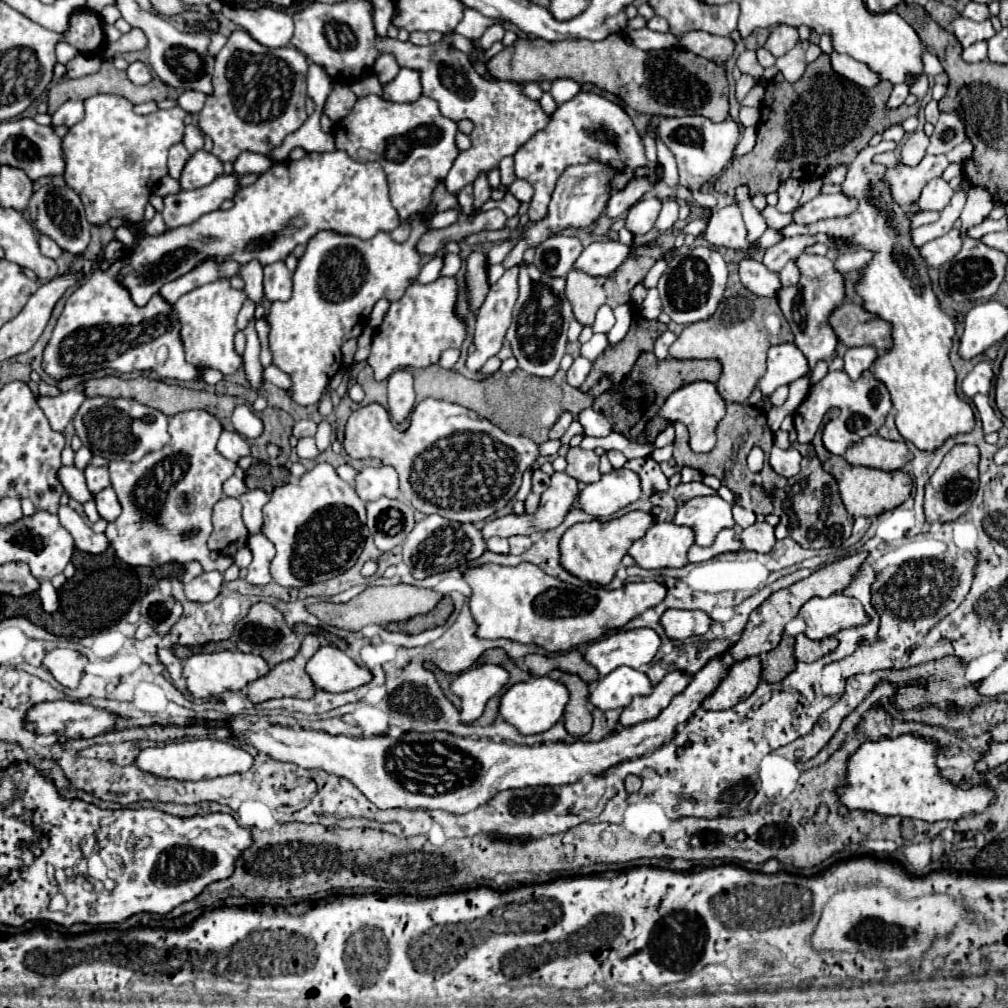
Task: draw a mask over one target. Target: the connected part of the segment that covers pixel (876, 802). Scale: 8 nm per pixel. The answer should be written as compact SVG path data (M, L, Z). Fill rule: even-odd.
M901 735L897 739L881 739L877 743L863 743L857 753L849 759L847 765L847 787L839 789L839 801L847 809L863 809L863 811L877 811L881 815L901 815L911 819L923 819L923 821L941 821L941 819L959 819L967 813L981 813L989 801L993 799L993 793L983 787L973 787L963 791L961 787L955 787L939 777L939 759L941 749L935 743L927 743L923 739Z

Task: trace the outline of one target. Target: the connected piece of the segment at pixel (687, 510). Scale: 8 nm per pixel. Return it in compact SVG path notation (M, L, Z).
M693 497L677 507L675 525L687 525L695 531L697 545L711 545L715 541L715 533L723 527L735 527L731 517L731 503L721 497Z

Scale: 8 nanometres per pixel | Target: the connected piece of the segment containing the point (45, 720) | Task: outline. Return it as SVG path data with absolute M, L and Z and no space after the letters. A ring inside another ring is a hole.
M45 701L45 703L37 703L33 707L29 707L27 717L25 717L25 727L27 731L39 733L39 735L65 735L67 739L79 739L79 737L95 737L105 733L113 723L115 723L117 715L109 713L109 711L101 711L95 709L91 705L79 703L79 701Z

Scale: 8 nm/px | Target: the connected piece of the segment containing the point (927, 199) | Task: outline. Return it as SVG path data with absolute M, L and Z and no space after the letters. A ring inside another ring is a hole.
M933 179L925 185L921 199L919 199L919 207L929 209L929 211L943 211L947 207L951 195L953 195L953 189L949 187L947 181Z

